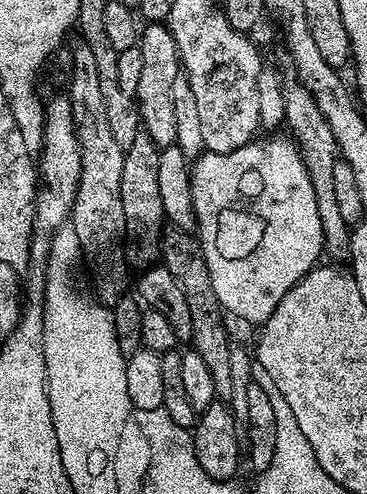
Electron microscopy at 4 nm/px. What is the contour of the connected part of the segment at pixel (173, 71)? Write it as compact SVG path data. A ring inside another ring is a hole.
M151 21L140 30L137 46L141 49L141 57L145 61L134 94L139 104L139 121L142 130L147 132L147 136L160 149L170 147L176 142L177 137L176 111L173 110L173 97L170 95L173 81L181 72L177 41L171 30L167 28L166 22Z

